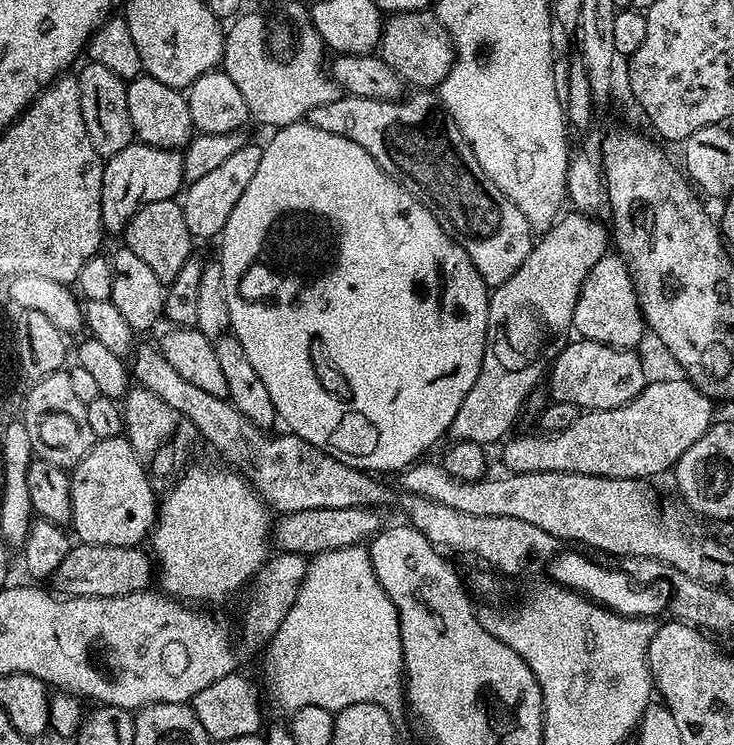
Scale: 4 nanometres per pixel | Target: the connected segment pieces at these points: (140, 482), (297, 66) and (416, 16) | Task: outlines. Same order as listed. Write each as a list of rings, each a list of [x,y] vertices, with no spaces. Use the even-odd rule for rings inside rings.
[[[123,435],[105,440],[97,440],[90,451],[77,462],[70,472],[70,506],[72,507],[71,531],[76,531],[75,539],[82,544],[98,546],[126,546],[135,548],[143,545],[148,531],[158,524],[158,500],[152,493],[153,481],[148,471],[142,466],[138,454],[134,454],[134,446]]]
[[[292,2],[292,12],[300,12],[300,52],[296,52],[296,60],[292,64],[272,64],[272,60],[264,60],[260,56],[260,26],[256,18],[261,13],[248,10],[237,15],[227,25],[224,34],[224,59],[222,71],[238,86],[248,107],[249,117],[260,124],[269,124],[269,129],[284,128],[288,124],[299,124],[307,117],[314,106],[326,106],[326,102],[334,102],[341,96],[342,90],[326,71],[326,49],[322,38],[315,29],[308,32],[308,24],[312,21],[312,13],[303,3]]]
[[[428,10],[389,15],[384,20],[384,29],[380,31],[378,54],[404,79],[405,85],[416,90],[439,89],[442,81],[450,74],[453,62],[456,61],[451,34]]]

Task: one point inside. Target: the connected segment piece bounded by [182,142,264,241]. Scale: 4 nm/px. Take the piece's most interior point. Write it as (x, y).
(207, 203)

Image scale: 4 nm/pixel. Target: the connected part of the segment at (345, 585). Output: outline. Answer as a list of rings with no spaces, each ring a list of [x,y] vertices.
[[[355,544],[349,548],[339,548],[324,552],[315,557],[308,565],[308,573],[298,590],[298,598],[294,598],[294,606],[290,606],[290,614],[286,614],[282,626],[273,634],[266,645],[268,652],[268,676],[272,679],[272,692],[276,695],[276,704],[285,714],[291,714],[302,710],[302,706],[322,706],[322,710],[330,713],[338,713],[346,706],[354,706],[354,702],[374,702],[382,706],[382,710],[396,714],[399,708],[405,707],[404,698],[404,655],[402,654],[402,638],[400,637],[400,623],[398,614],[394,610],[394,602],[382,590],[382,586],[376,580],[374,566],[370,566],[370,554],[367,547]]]

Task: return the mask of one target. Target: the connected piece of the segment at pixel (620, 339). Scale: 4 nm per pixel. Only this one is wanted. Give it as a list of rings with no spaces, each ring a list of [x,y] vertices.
[[[606,254],[598,262],[594,262],[594,266],[582,286],[578,302],[574,306],[572,328],[577,337],[593,340],[611,348],[639,349],[640,339],[643,338],[644,332],[646,336],[644,315],[640,313],[640,303],[632,285],[632,276],[628,273],[628,268],[624,265],[624,261],[620,259],[619,255]]]

